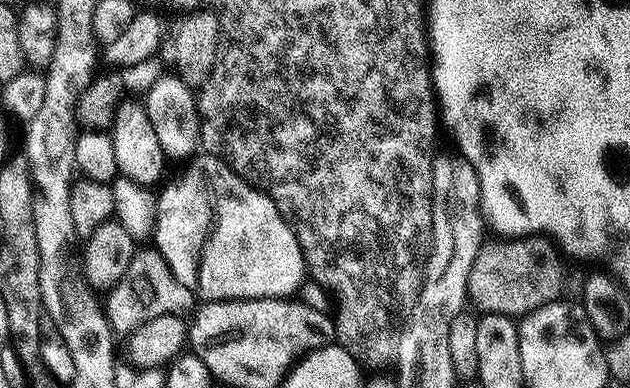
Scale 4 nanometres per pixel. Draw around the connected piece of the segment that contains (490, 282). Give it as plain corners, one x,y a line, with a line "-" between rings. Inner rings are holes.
526,235
512,238
496,237
493,240
493,243
481,243
476,260
468,270
468,297
471,306
477,307
477,312
523,317
542,305
557,302
563,296
560,294
564,291
564,283
556,279
560,275
562,255
551,239
543,235

